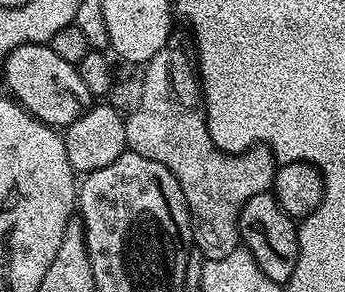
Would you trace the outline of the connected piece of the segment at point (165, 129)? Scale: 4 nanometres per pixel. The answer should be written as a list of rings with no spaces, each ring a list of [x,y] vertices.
[[[172,49],[155,53],[144,68],[145,80],[141,83],[141,100],[133,112],[128,112],[125,128],[127,129],[127,148],[139,153],[139,157],[147,157],[151,161],[159,161],[159,165],[167,168],[179,181],[179,189],[183,189],[185,203],[189,207],[189,222],[193,225],[193,243],[202,251],[205,260],[227,257],[239,247],[239,213],[255,193],[263,193],[273,186],[273,178],[279,166],[272,151],[264,145],[250,147],[240,155],[229,155],[213,144],[207,133],[205,116],[200,110],[189,110],[198,106],[199,79],[195,74],[194,64],[185,55],[176,55]]]

